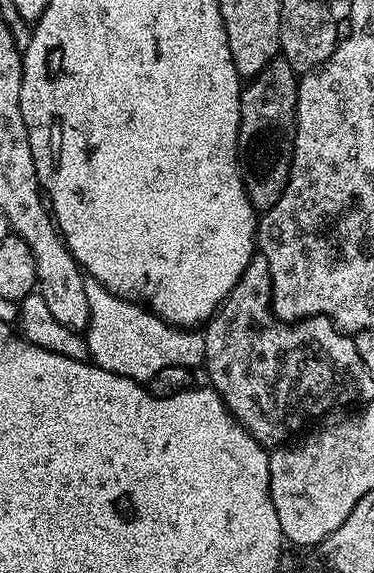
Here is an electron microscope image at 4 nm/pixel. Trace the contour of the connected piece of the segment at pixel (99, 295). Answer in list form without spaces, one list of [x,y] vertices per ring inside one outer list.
[[[86,278],[84,288],[89,313],[85,338],[90,360],[108,372],[140,383],[148,382],[155,375],[149,371],[149,323],[159,323],[163,319],[135,301],[111,294],[97,279]]]

